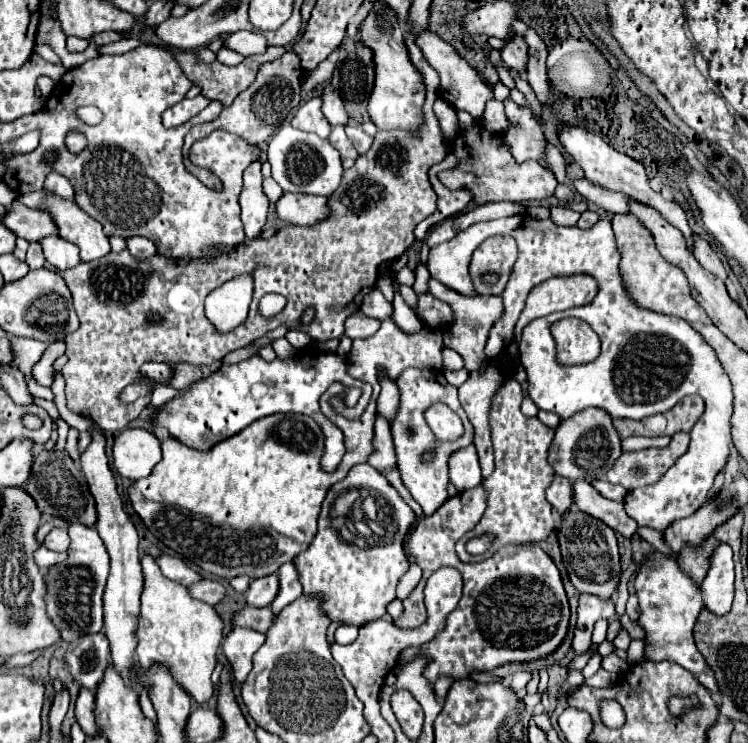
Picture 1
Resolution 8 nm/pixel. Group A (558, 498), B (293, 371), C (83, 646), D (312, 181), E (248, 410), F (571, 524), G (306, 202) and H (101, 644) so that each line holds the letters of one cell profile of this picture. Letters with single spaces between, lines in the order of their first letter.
A
B E
C H
D
F
G

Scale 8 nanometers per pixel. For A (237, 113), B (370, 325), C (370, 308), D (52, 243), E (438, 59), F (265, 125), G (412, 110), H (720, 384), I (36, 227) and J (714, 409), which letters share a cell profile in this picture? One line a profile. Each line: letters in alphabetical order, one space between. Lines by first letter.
A F
B
C
D
E
G
H J
I

